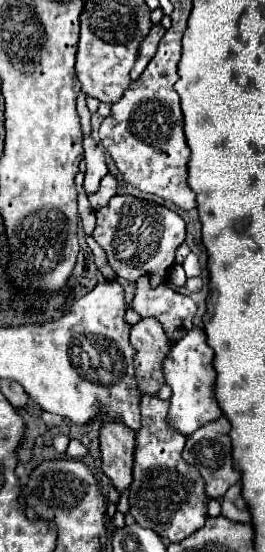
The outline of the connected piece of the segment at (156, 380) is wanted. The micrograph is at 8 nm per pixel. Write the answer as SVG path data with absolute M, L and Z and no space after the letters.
M142 318L130 332L130 344L136 348L136 380L142 394L158 394L164 384L162 362L172 346L172 340L162 330L156 318Z

